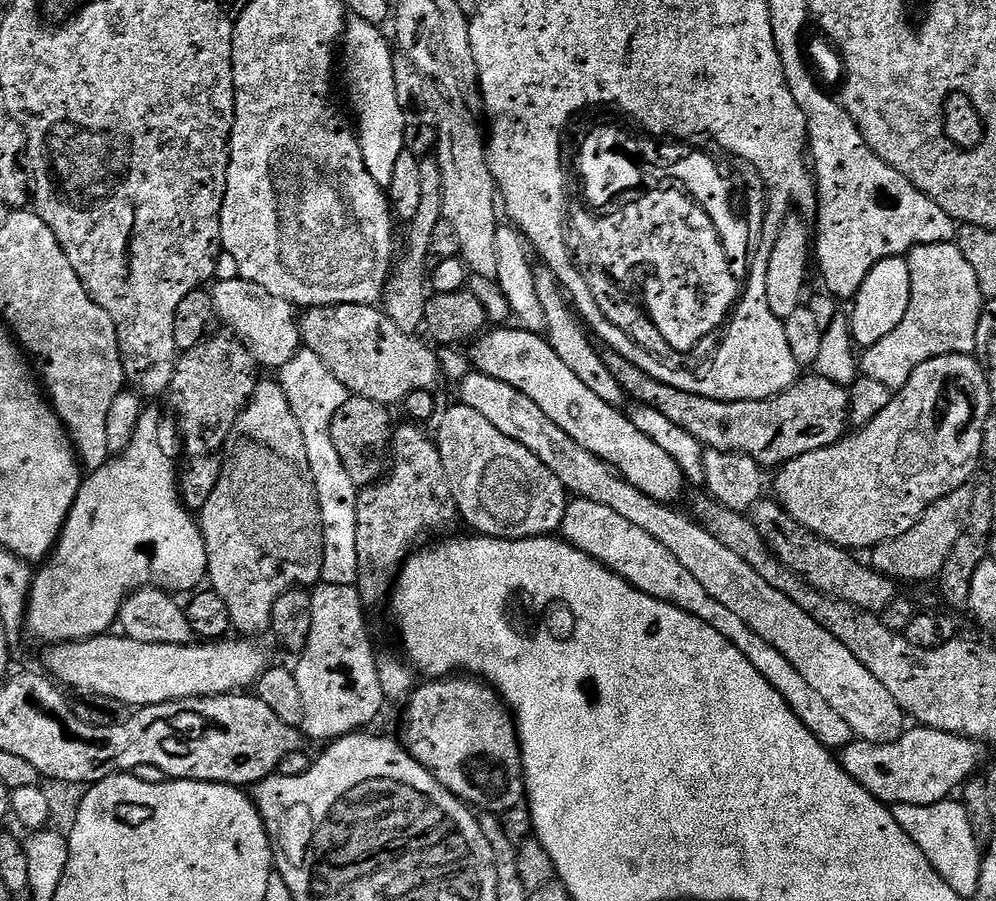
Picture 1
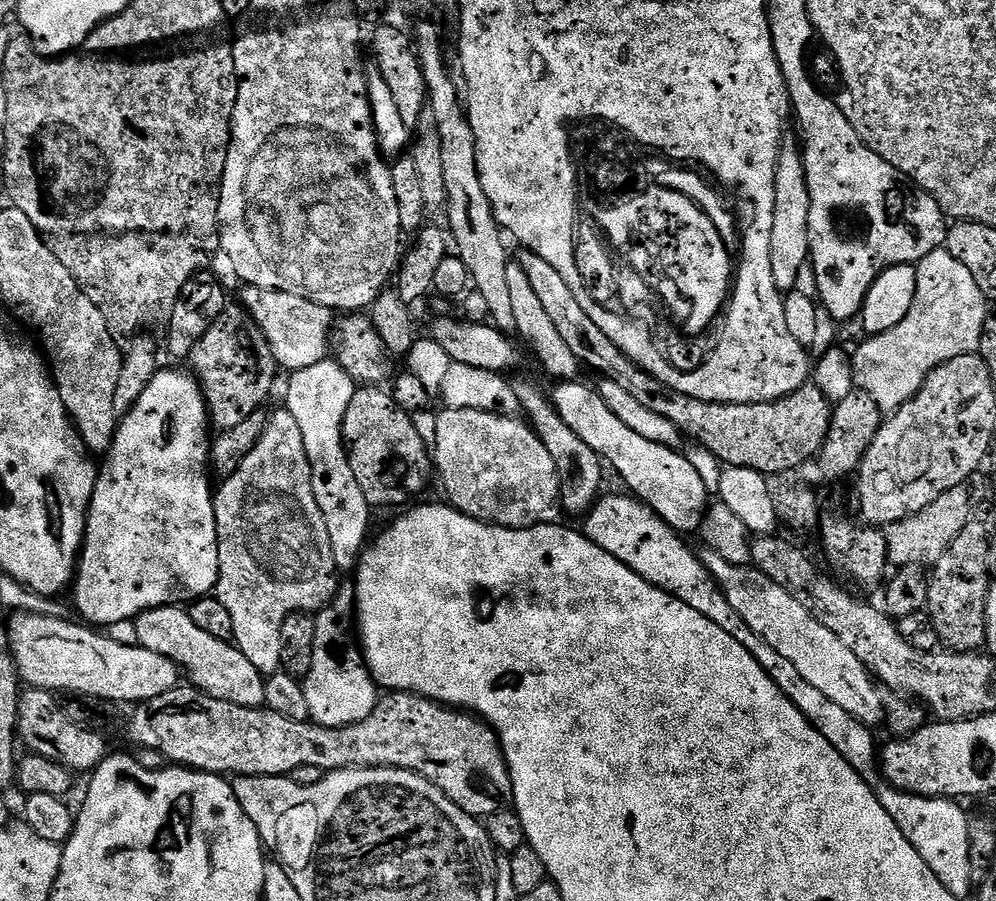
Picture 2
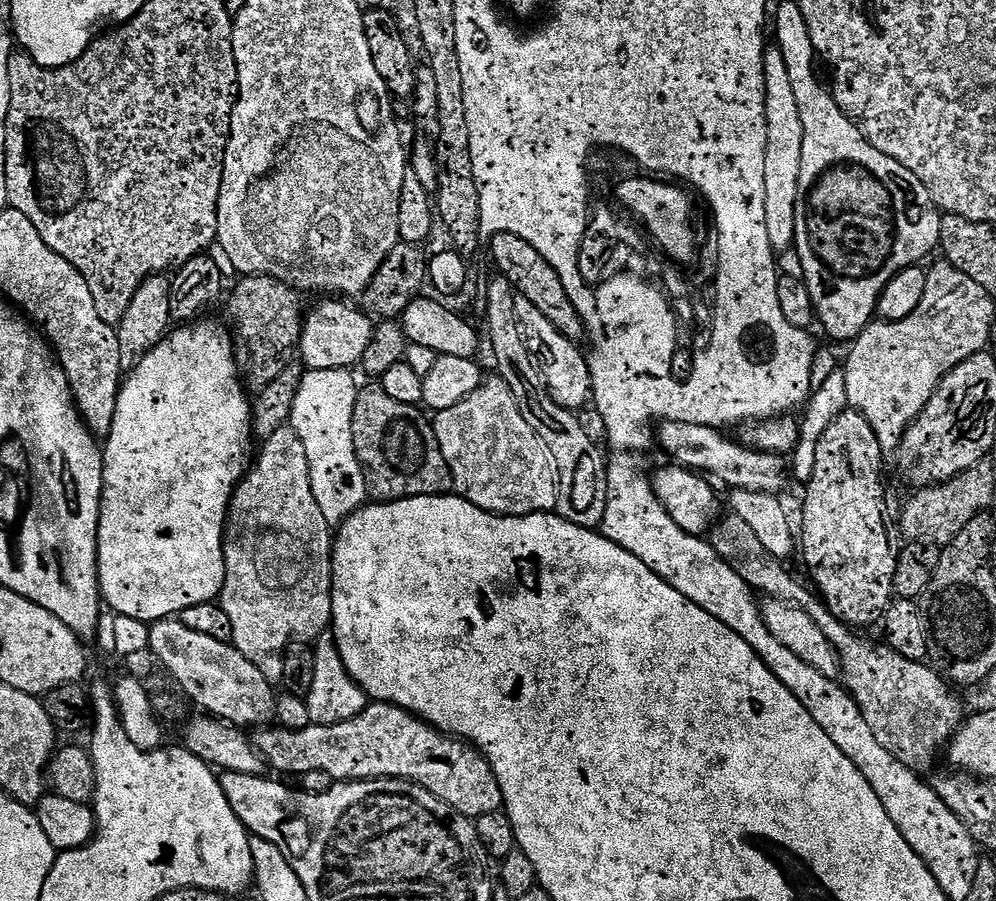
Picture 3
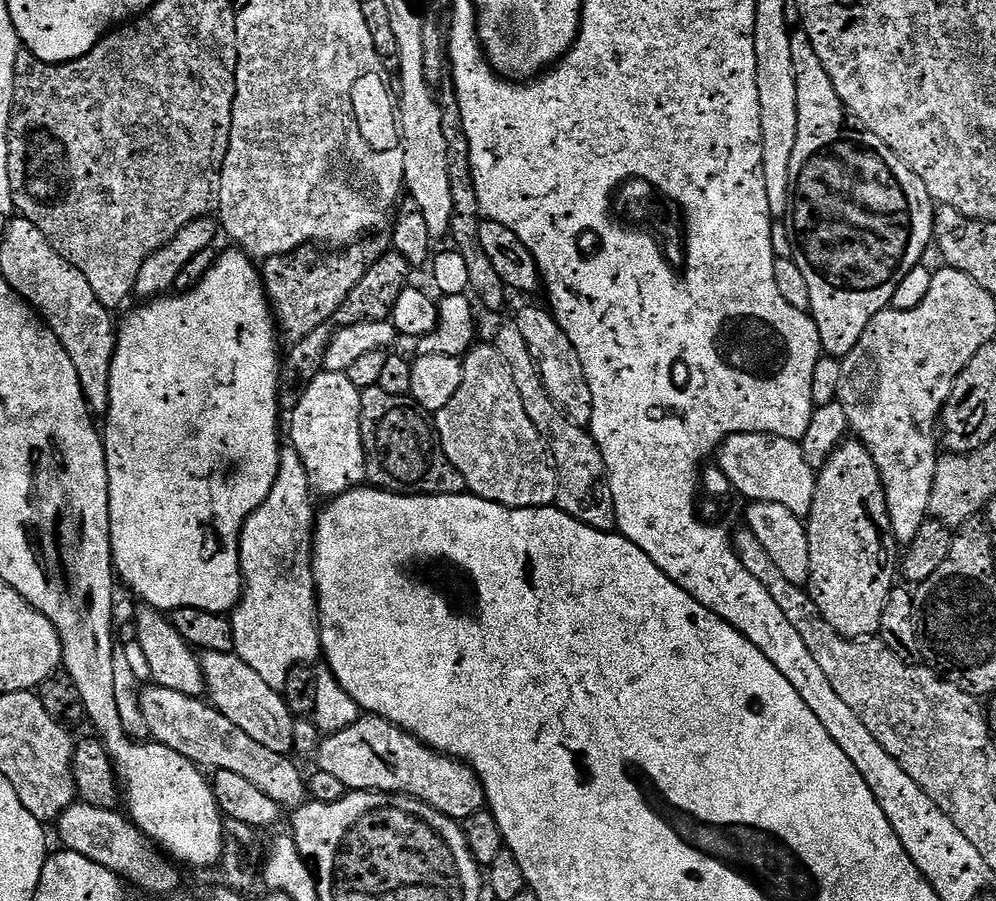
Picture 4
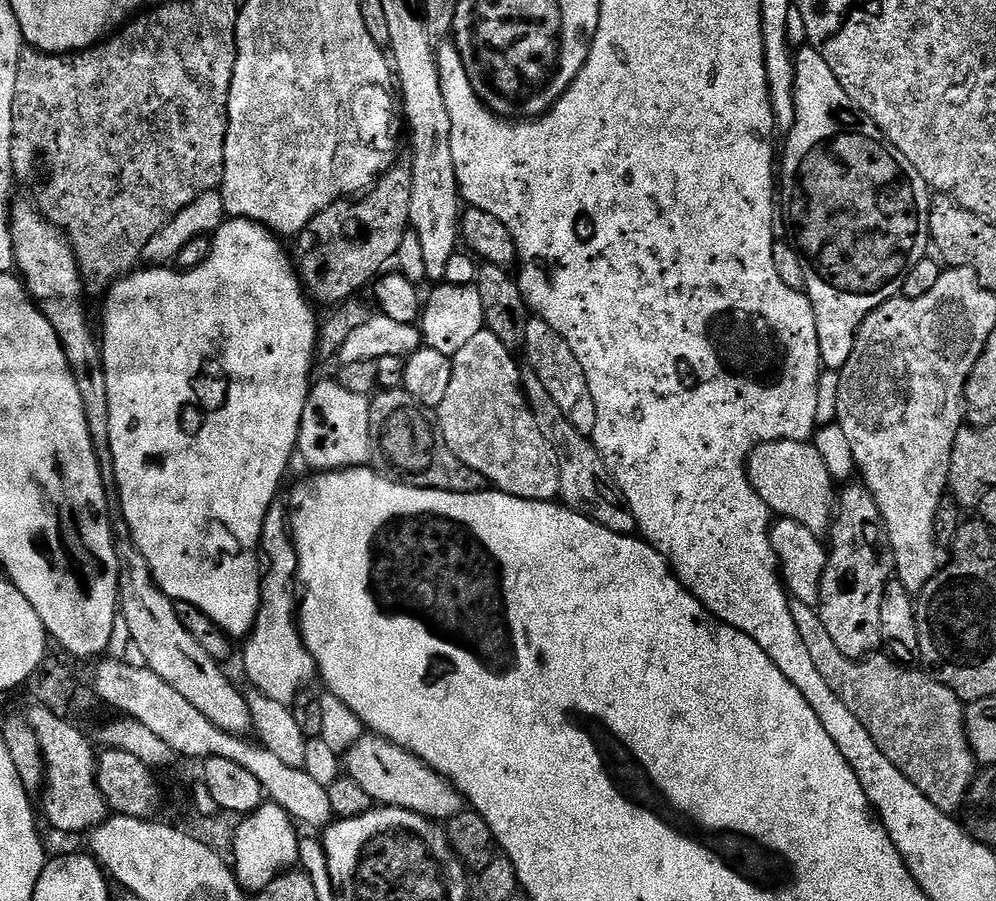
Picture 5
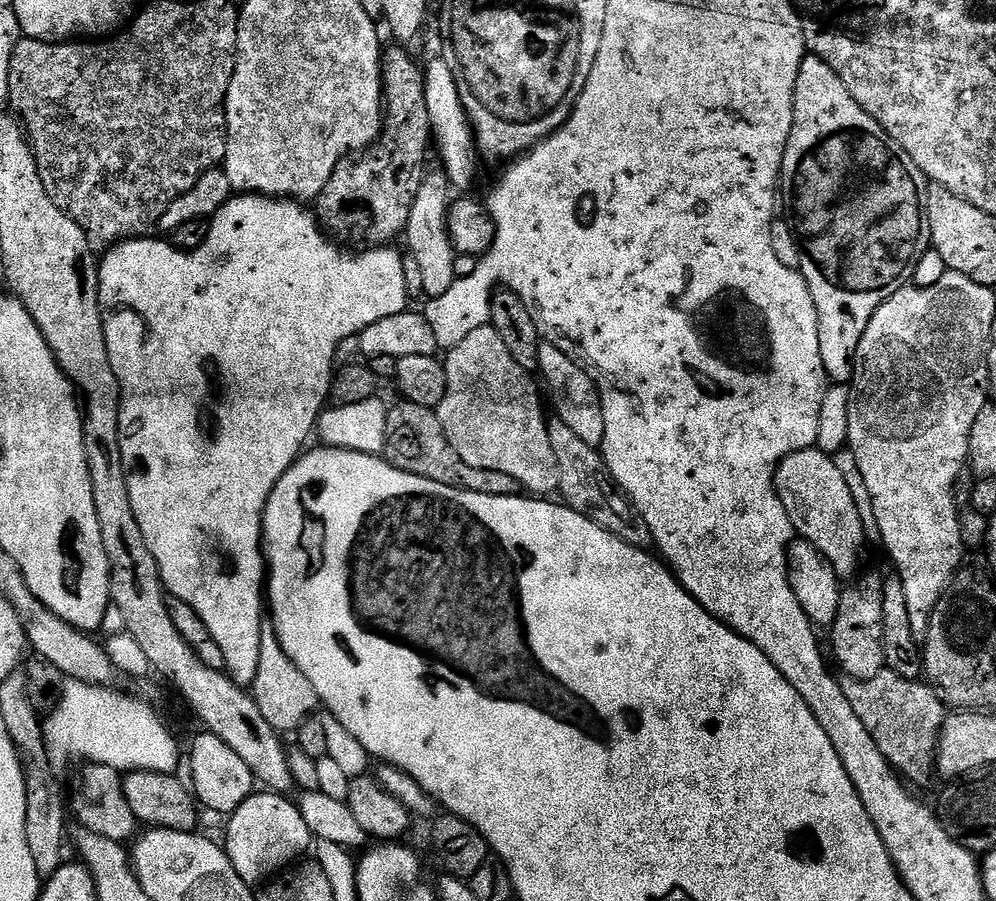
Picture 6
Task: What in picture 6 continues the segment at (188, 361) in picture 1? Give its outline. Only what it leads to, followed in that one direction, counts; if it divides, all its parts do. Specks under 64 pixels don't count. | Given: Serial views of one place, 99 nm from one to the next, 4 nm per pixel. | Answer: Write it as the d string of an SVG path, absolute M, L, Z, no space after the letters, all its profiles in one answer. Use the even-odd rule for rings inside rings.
M400 46L395 47L389 52L387 49L382 56L380 77L384 83L382 97L384 119L380 129L380 139L371 148L359 153L355 159L349 158L340 163L334 170L334 174L330 174L330 182L326 182L326 186L314 200L314 205L316 204L314 215L321 229L348 246L391 245L392 239L396 235L399 237L407 226L412 202L417 190L420 189L420 181L426 175L424 155L427 154L428 148L430 152L432 127L424 93L425 69L421 65L420 68L416 65L415 58L408 53L408 50Z

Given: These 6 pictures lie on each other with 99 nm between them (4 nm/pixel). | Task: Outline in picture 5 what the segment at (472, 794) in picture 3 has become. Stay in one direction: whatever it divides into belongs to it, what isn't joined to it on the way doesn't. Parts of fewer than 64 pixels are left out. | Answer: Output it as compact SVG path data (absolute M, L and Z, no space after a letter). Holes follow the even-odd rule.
M366 734L354 742L346 754L346 775L358 782L358 786L362 786L377 805L410 810L427 820L447 822L466 808L464 797L445 776L385 736Z

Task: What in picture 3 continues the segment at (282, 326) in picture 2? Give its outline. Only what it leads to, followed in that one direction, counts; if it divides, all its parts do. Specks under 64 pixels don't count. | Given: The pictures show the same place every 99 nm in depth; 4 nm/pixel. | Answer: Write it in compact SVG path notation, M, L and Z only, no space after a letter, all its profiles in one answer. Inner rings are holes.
M336 298L325 300L328 301L318 305L316 312L307 313L304 332L300 335L299 359L308 370L351 369L352 364L359 365L363 361L366 346L370 346L370 338L374 331L373 317L359 307L351 308L348 305L351 303L341 302Z

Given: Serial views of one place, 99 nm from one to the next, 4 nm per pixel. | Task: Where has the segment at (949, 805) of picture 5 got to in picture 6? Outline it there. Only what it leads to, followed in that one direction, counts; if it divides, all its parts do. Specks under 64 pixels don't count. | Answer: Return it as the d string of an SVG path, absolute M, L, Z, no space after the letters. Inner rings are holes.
M887 670L869 680L848 680L843 689L854 714L858 714L886 762L909 785L930 783L936 766L936 742L946 717L946 705L936 689Z

